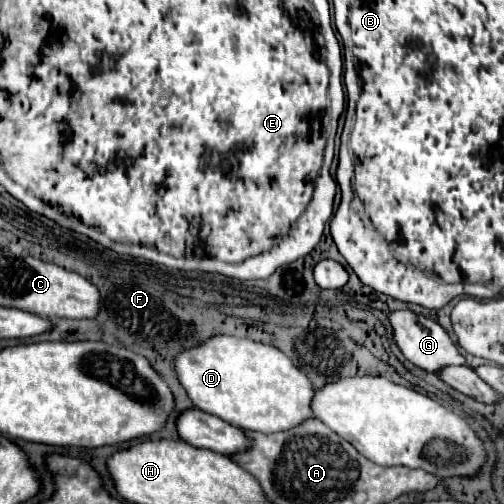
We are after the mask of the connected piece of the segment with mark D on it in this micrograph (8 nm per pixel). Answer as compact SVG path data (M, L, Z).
M213 336L205 344L181 352L175 358L175 368L195 408L239 428L273 434L315 418L311 412L315 386L309 376L275 346L249 338Z

